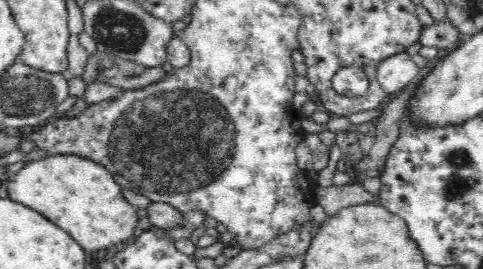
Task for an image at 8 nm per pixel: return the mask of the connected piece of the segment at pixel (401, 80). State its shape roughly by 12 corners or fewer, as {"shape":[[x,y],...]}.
{"shape":[[407,52],[379,63],[376,78],[390,96],[405,90],[419,67]]}

